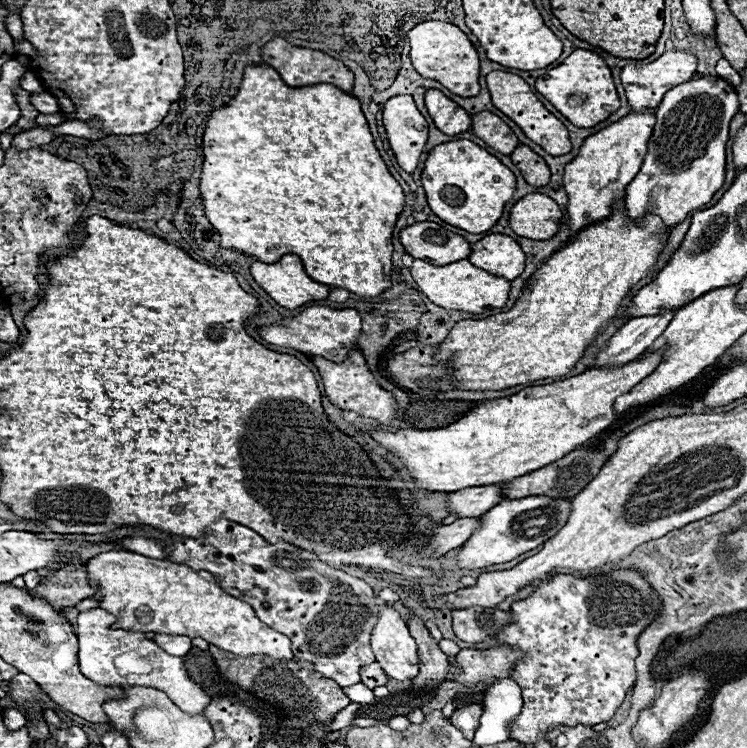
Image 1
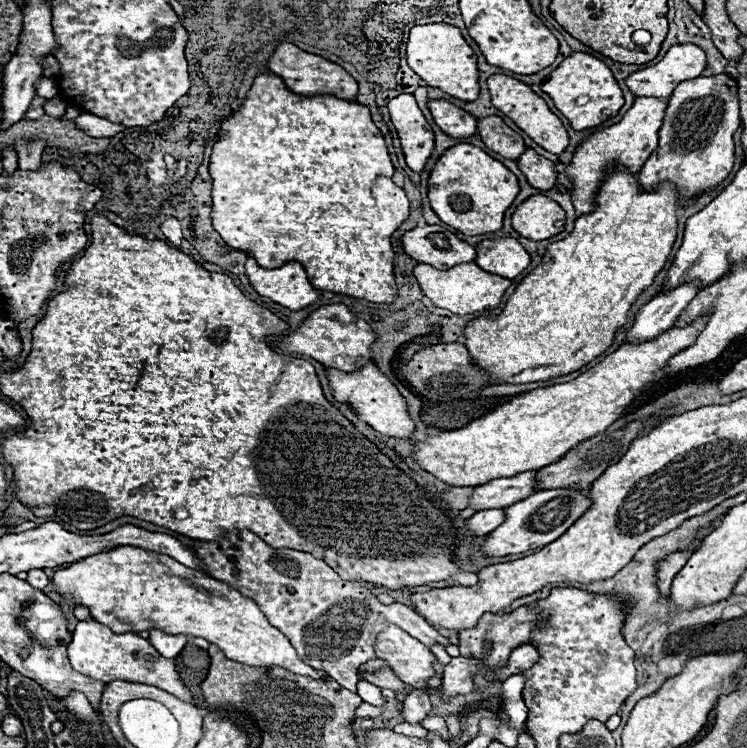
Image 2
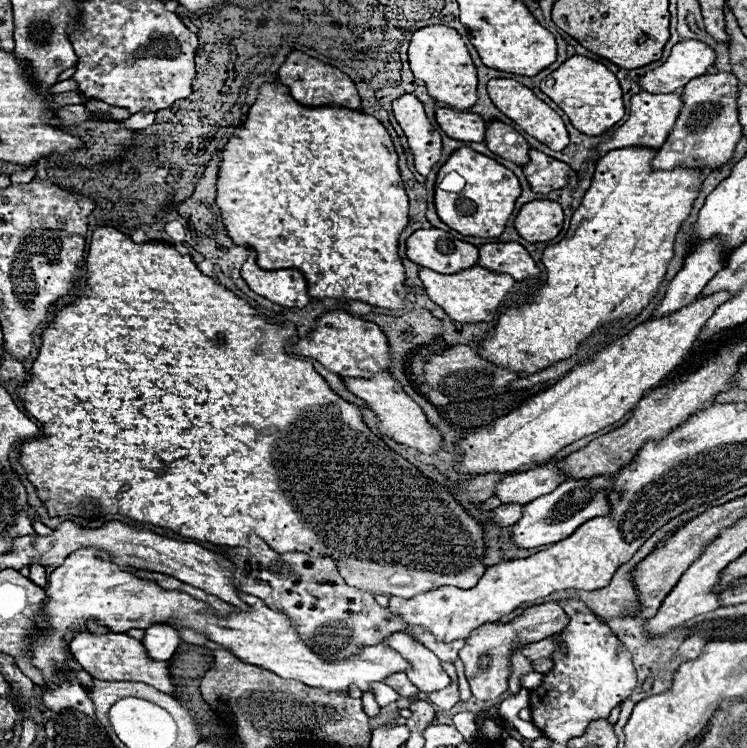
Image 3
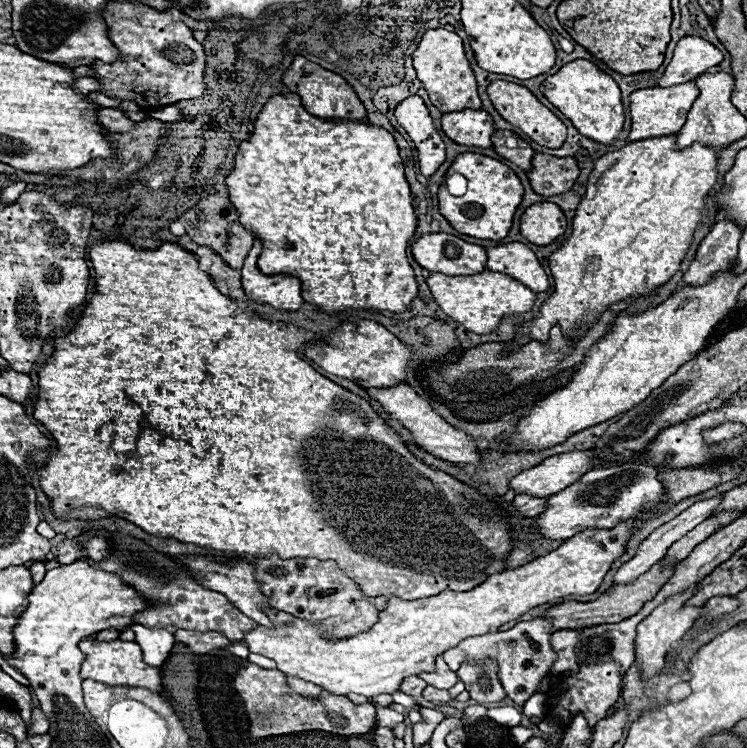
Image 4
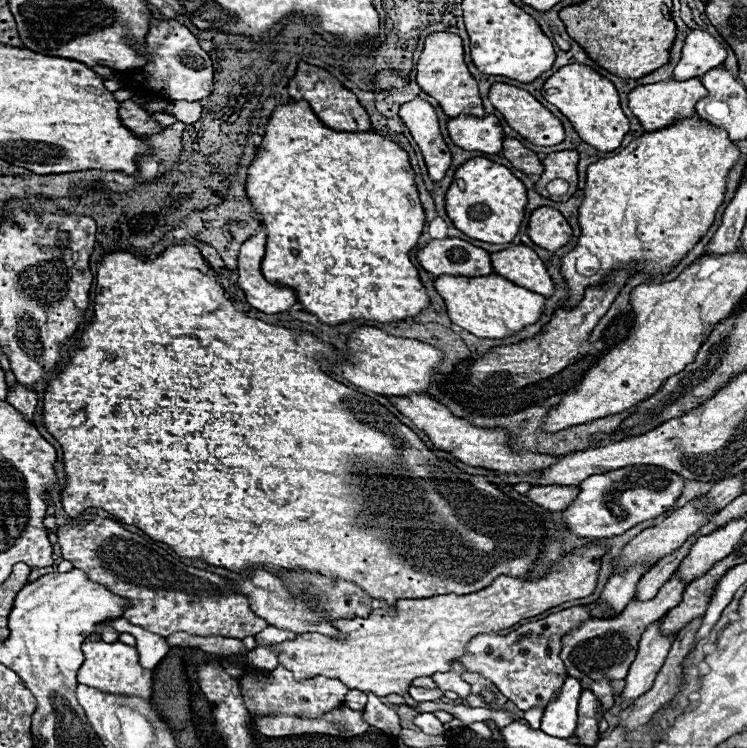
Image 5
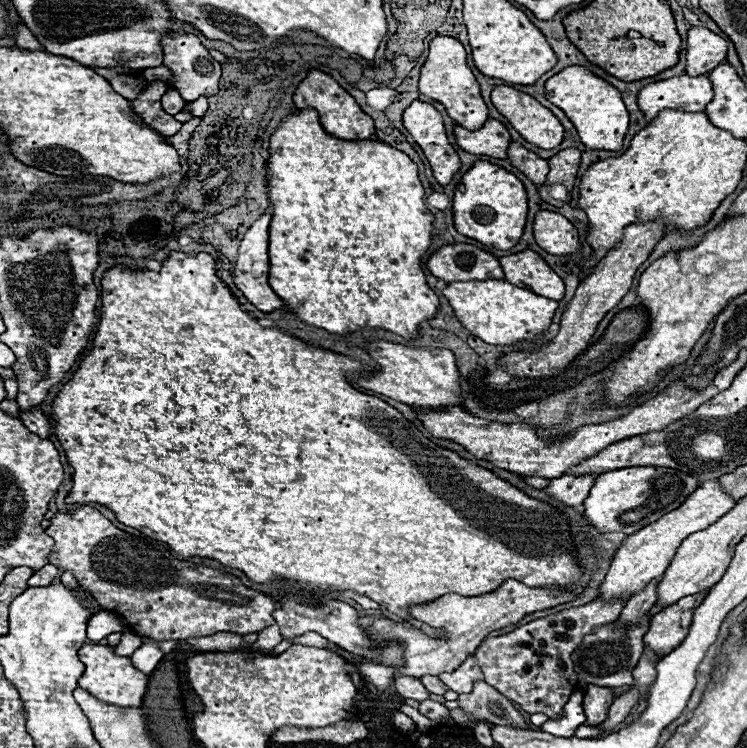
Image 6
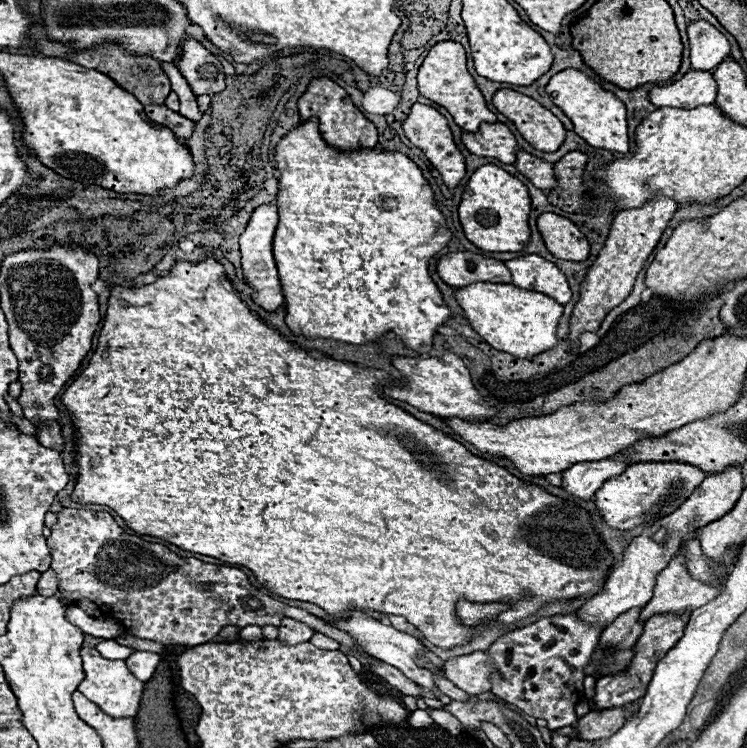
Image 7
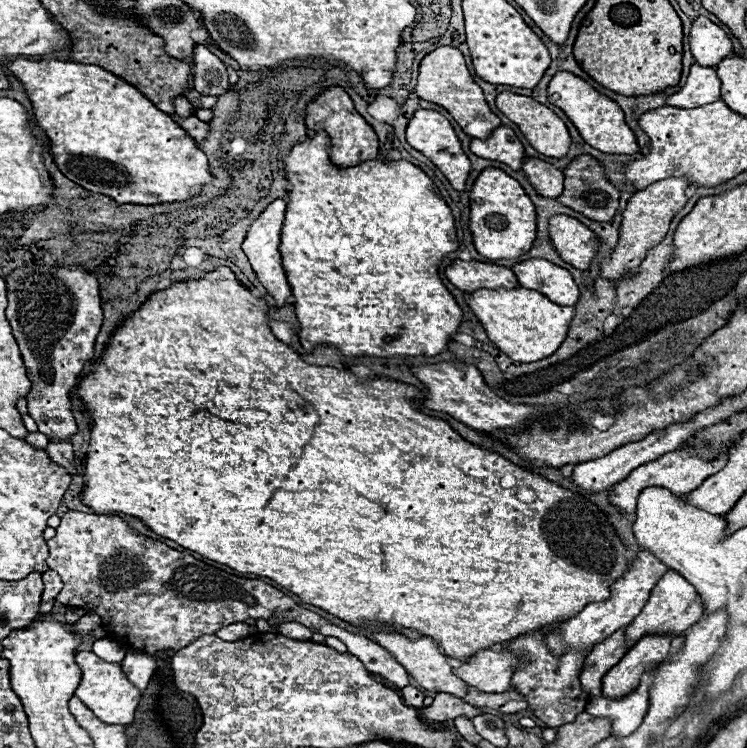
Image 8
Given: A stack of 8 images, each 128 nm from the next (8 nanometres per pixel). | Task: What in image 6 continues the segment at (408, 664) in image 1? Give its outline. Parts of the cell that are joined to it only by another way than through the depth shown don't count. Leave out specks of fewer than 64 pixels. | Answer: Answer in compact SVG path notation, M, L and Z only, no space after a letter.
M470 656L466 658L454 672L446 672L442 676L438 676L450 690L458 692L458 694L466 694L472 690L472 684L474 684L474 678L482 678L482 672L476 664L476 660Z

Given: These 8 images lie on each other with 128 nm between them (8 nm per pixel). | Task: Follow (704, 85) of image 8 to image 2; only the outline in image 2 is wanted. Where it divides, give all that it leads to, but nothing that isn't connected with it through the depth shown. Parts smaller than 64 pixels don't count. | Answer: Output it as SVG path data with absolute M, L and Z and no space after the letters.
M636 98L632 108L624 114L624 118L618 124L612 124L600 132L594 132L588 136L578 150L574 152L572 162L566 168L566 176L572 182L572 204L576 208L576 216L594 212L594 196L604 182L604 176L608 174L608 168L614 164L620 168L630 170L632 174L640 172L642 164L648 160L650 152L654 152L658 144L658 130L662 126L666 102L660 98Z

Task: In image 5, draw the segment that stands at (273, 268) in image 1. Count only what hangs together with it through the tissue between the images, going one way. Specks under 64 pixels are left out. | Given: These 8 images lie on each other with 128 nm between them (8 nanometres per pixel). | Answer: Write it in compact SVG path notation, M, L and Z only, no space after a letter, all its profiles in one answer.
M260 230L256 236L246 240L240 248L238 256L238 272L240 272L240 288L246 294L246 300L260 312L278 314L286 312L296 304L296 292L292 288L266 282L260 272L260 262L264 258L266 232Z

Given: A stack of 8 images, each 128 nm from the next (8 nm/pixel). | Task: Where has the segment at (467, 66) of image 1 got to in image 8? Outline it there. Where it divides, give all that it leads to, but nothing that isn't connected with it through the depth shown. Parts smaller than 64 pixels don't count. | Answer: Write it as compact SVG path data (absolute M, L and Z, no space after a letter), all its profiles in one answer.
M440 46L434 52L426 54L422 64L420 64L420 74L418 74L418 86L416 92L422 100L434 102L442 108L446 108L452 118L462 126L462 130L472 136L472 138L488 138L494 128L500 126L500 118L490 110L490 106L484 100L482 88L472 80L464 54L454 48L454 46Z

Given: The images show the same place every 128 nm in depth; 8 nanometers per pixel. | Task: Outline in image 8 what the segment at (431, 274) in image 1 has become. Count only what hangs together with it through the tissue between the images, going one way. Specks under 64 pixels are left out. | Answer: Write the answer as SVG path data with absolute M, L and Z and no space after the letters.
M478 288L468 294L468 306L472 314L478 318L478 322L484 326L488 338L512 360L518 360L522 364L542 360L550 354L554 354L570 326L570 320L574 316L572 306L558 306L550 302L546 296L542 296L536 290L526 288Z

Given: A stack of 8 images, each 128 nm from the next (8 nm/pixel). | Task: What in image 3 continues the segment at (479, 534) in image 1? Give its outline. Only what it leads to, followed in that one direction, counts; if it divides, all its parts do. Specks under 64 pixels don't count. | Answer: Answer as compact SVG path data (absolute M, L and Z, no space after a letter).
M596 476L590 480L570 480L562 482L556 490L550 494L538 496L536 500L522 506L522 518L512 526L510 542L516 548L538 548L544 544L554 544L558 540L564 540L578 528L578 524L584 524L586 520L594 516L604 516L610 512L606 490L612 486L614 476Z

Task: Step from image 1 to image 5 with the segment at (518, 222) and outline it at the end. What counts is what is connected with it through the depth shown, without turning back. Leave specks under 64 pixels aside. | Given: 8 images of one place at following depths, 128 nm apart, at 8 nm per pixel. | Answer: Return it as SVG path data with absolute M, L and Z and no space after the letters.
M540 206L530 216L528 236L540 248L558 250L572 238L572 228L556 208Z

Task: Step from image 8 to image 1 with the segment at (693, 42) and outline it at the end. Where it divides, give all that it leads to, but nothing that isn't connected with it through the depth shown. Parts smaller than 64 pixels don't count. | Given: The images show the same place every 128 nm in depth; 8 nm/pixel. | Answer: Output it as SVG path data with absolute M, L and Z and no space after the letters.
M668 50L658 60L644 64L644 66L632 66L632 64L624 66L622 68L622 84L624 84L632 112L646 112L650 108L656 108L662 102L662 96L670 88L688 82L694 76L694 72L696 72L694 54L680 52L680 50Z

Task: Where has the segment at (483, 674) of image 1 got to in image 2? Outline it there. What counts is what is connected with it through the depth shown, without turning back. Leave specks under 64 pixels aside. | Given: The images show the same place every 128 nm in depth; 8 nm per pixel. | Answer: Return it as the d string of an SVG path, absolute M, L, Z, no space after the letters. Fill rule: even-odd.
M522 644L518 648L512 650L508 664L502 670L494 670L494 672L486 672L486 680L506 680L508 676L520 674L526 668L530 668L530 664L534 664L534 660L538 660L538 652L534 646L530 644ZM458 656L452 658L450 664L444 668L444 678L442 678L442 698L450 698L456 694L470 694L474 692L474 676L480 674L482 664L472 658L472 656Z

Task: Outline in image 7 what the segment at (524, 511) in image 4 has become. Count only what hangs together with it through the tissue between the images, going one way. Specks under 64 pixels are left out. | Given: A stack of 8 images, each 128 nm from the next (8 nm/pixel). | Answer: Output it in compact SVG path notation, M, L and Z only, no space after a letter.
M600 460L594 464L574 464L562 472L562 488L576 498L590 500L594 492L610 478L618 476L628 468L630 462L624 460Z

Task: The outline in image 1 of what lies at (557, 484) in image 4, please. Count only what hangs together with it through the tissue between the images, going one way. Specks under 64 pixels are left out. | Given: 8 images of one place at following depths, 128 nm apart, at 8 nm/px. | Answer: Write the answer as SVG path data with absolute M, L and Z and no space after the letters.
M490 484L490 486L476 486L476 488L464 488L458 492L448 494L446 504L448 512L456 514L458 518L462 516L482 516L482 512L488 512L494 504L502 500L502 490L504 484Z

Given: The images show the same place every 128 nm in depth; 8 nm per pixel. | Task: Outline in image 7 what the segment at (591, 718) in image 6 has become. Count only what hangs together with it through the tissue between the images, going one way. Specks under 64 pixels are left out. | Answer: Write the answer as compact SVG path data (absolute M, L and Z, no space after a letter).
M684 612L684 614L662 614L662 616L652 616L652 618L646 620L644 634L636 642L636 656L630 664L630 670L626 670L622 676L608 676L608 678L600 678L596 682L596 688L594 688L596 694L592 698L596 710L606 710L606 708L612 708L612 706L624 706L624 704L634 702L634 700L644 696L646 684L650 682L652 672L654 672L654 664L662 656L666 656L666 652L670 648L674 648L674 644L682 638L688 616L690 616L688 612Z

